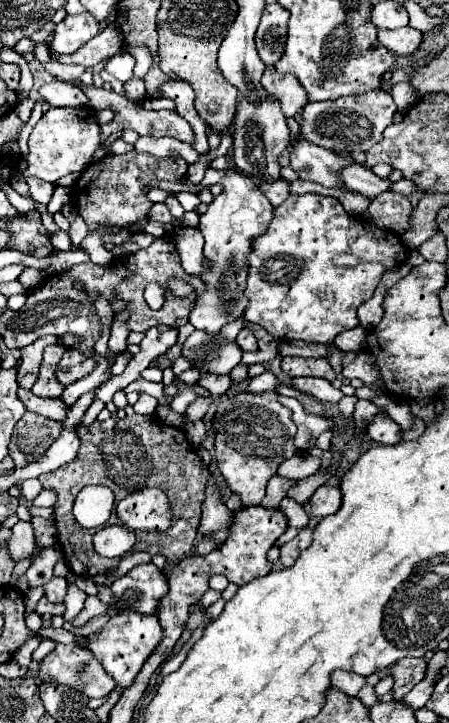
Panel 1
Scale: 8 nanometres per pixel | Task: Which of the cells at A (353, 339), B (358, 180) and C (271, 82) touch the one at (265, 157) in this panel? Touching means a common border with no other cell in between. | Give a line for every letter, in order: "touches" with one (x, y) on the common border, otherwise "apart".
A: apart
B: apart
C: touches (279, 103)

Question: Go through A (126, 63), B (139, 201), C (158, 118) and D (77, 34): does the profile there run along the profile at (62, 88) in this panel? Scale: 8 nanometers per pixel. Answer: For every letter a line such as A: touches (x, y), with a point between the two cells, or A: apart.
A: apart
B: apart
C: touches (84, 94)
D: apart

